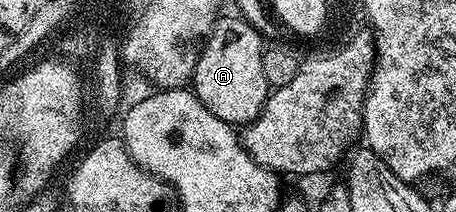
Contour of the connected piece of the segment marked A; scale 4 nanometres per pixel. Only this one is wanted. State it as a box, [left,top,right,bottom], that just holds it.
[191,17,271,128]

